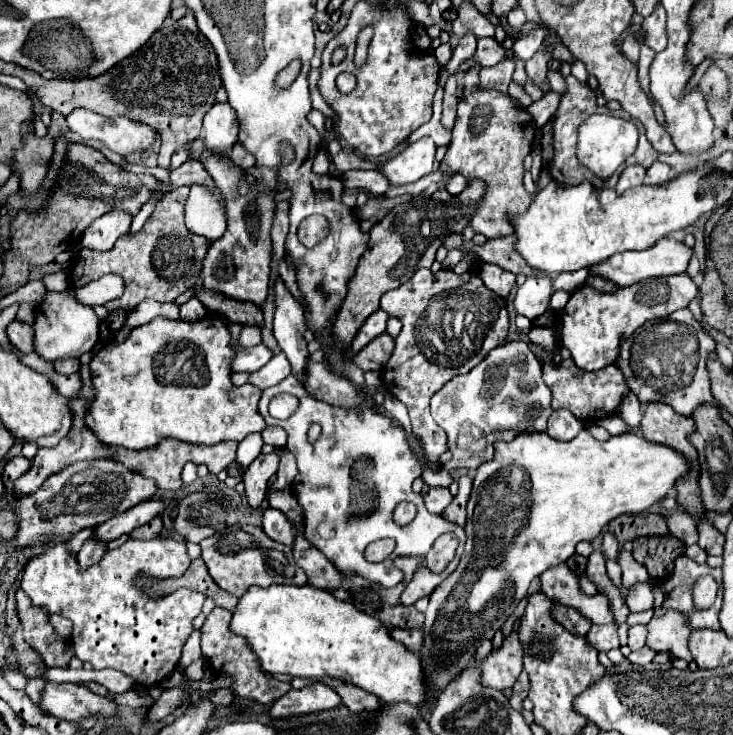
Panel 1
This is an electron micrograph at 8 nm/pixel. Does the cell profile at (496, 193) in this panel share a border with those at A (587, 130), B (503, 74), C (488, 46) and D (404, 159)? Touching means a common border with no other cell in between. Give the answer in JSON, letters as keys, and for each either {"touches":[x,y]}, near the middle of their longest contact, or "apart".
{"A":"apart","B":{"touches":[489,87]},"C":{"touches":[473,64]},"D":{"touches":[416,180]}}

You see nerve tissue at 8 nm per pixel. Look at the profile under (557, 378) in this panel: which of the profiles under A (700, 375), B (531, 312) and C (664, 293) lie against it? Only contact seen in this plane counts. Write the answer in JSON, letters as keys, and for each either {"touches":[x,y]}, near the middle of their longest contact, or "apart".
{"A":{"touches":[622,375]},"B":"apart","C":{"touches":[588,370]}}

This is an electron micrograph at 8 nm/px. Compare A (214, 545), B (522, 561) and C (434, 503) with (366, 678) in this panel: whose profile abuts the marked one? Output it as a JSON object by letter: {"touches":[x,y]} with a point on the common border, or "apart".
{"A":{"touches":[273,585]},"B":{"touches":[425,679]},"C":"apart"}

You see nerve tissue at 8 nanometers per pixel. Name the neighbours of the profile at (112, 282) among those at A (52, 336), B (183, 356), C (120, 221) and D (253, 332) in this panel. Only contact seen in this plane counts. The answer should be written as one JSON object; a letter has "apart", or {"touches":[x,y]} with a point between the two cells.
{"A":{"touches":[79,300]},"B":"apart","C":"apart","D":"apart"}

